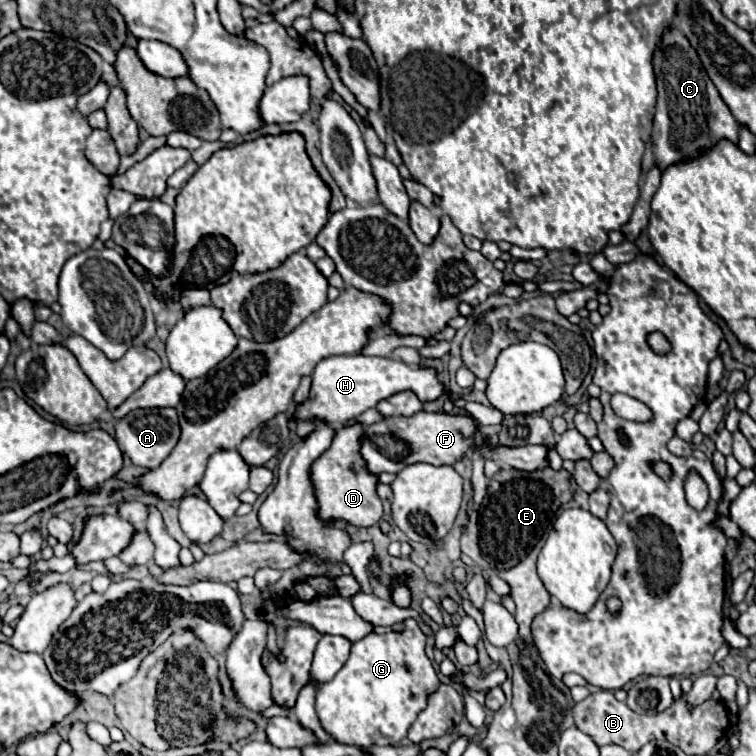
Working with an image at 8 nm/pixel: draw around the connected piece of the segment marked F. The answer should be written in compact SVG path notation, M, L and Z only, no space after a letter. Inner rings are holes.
M418 412L414 416L400 416L400 418L384 418L364 430L360 442L360 456L364 466L370 474L390 472L396 474L404 466L414 462L426 462L434 466L454 464L474 446L474 430L476 420L468 416L448 416L448 414L432 414L432 412Z

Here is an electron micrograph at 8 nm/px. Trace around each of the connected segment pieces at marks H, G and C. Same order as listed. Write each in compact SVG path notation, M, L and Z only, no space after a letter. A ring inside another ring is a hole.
M364 354L352 356L330 356L318 362L312 372L312 388L310 398L296 406L296 418L324 420L334 428L340 428L346 420L356 418L358 414L374 408L380 400L390 398L398 392L412 390L420 402L434 402L446 394L444 384L438 378L434 368L410 368L402 360L392 358L372 358Z
M406 618L404 630L386 632L386 634L368 634L362 640L352 644L350 658L344 668L330 680L318 685L316 692L316 714L322 722L322 728L342 744L354 744L360 748L368 746L396 746L406 738L408 728L416 720L418 712L426 706L428 692L434 692L438 686L438 676L432 662L426 656L426 636L418 628L416 620Z
M670 24L662 32L652 62L658 84L652 148L654 148L654 160L656 164L660 164L660 170L664 170L668 164L676 164L676 160L686 160L688 156L696 156L696 152L710 148L720 138L728 138L734 144L738 142L736 118L732 116L726 102L720 98L696 50L690 46L688 38L674 24Z

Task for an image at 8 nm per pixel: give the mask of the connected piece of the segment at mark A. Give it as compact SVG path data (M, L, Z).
M138 408L116 420L116 442L122 452L136 464L148 470L156 470L174 450L180 440L180 424L174 408Z

